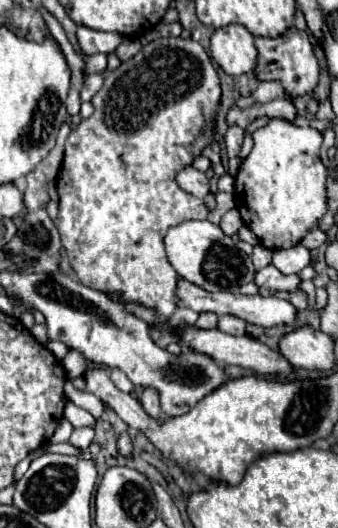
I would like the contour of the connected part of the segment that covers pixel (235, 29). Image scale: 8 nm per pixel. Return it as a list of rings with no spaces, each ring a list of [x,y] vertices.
[[[238,23],[220,27],[210,37],[210,55],[228,75],[250,73],[256,65],[254,35]]]

